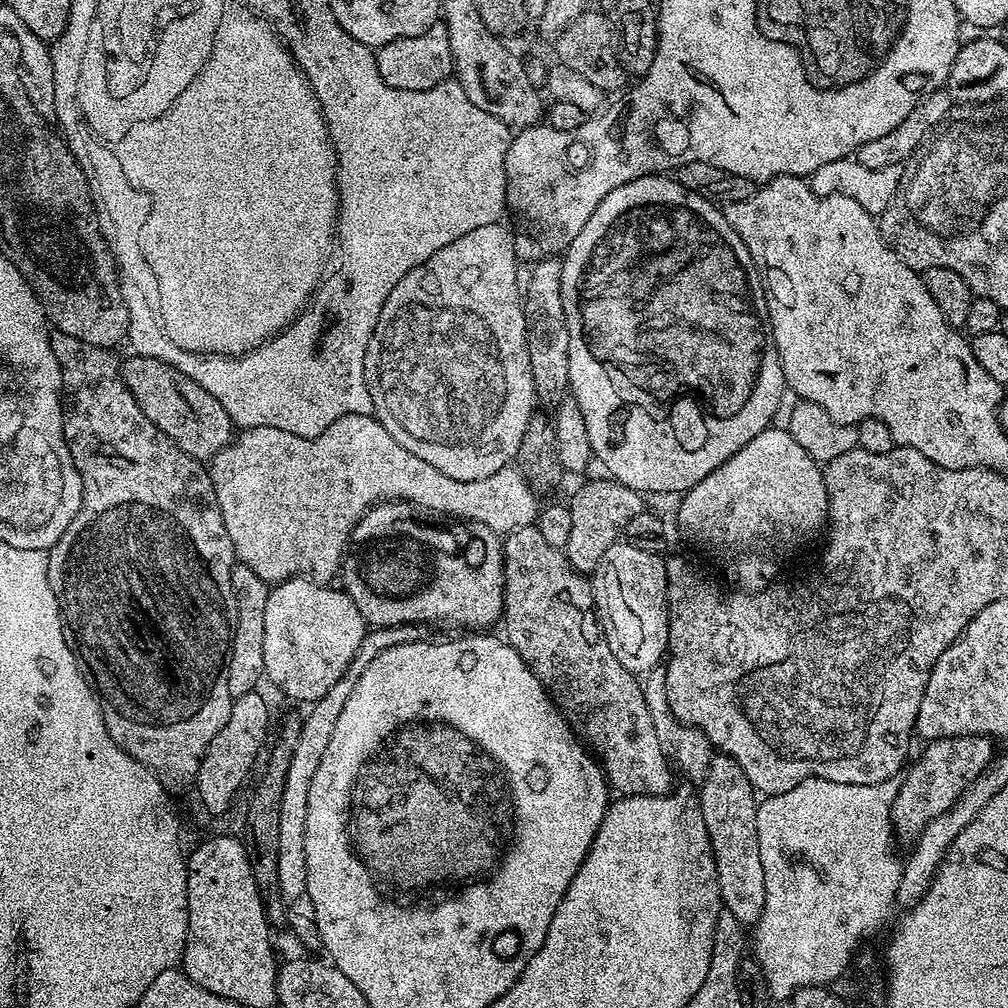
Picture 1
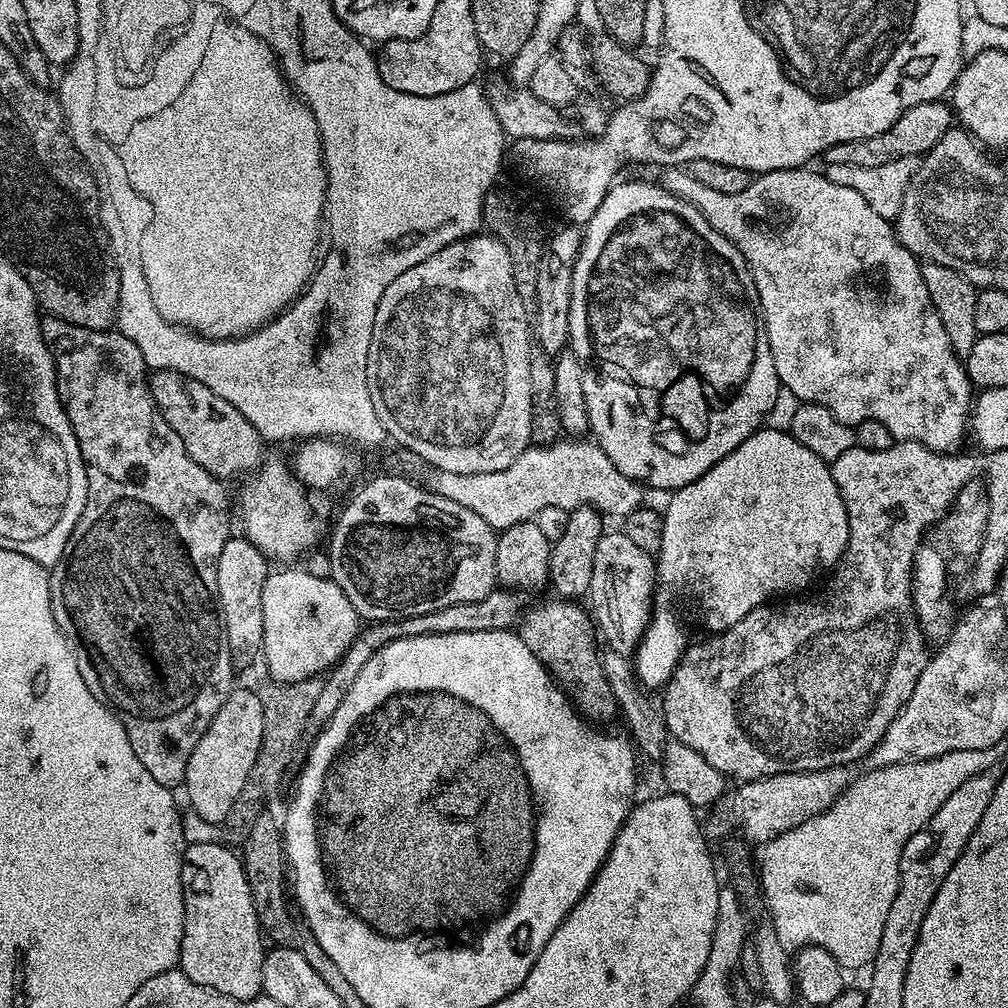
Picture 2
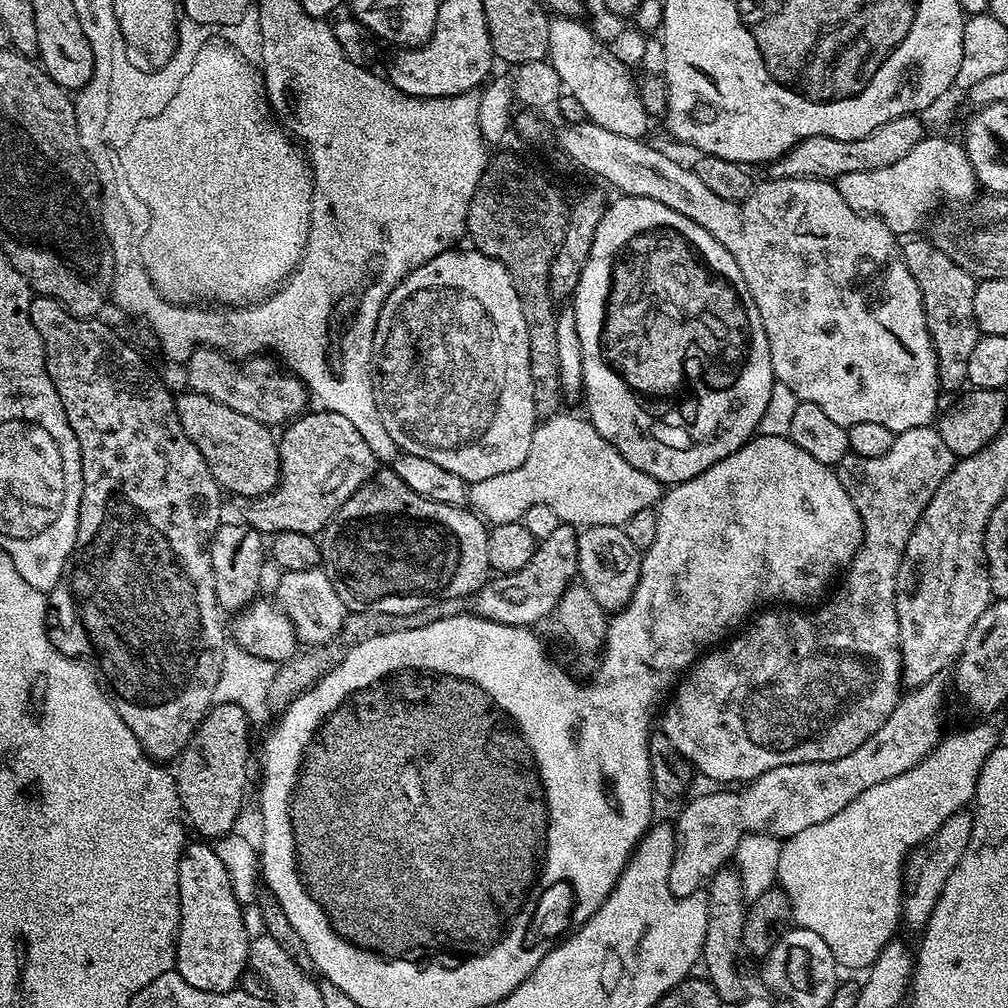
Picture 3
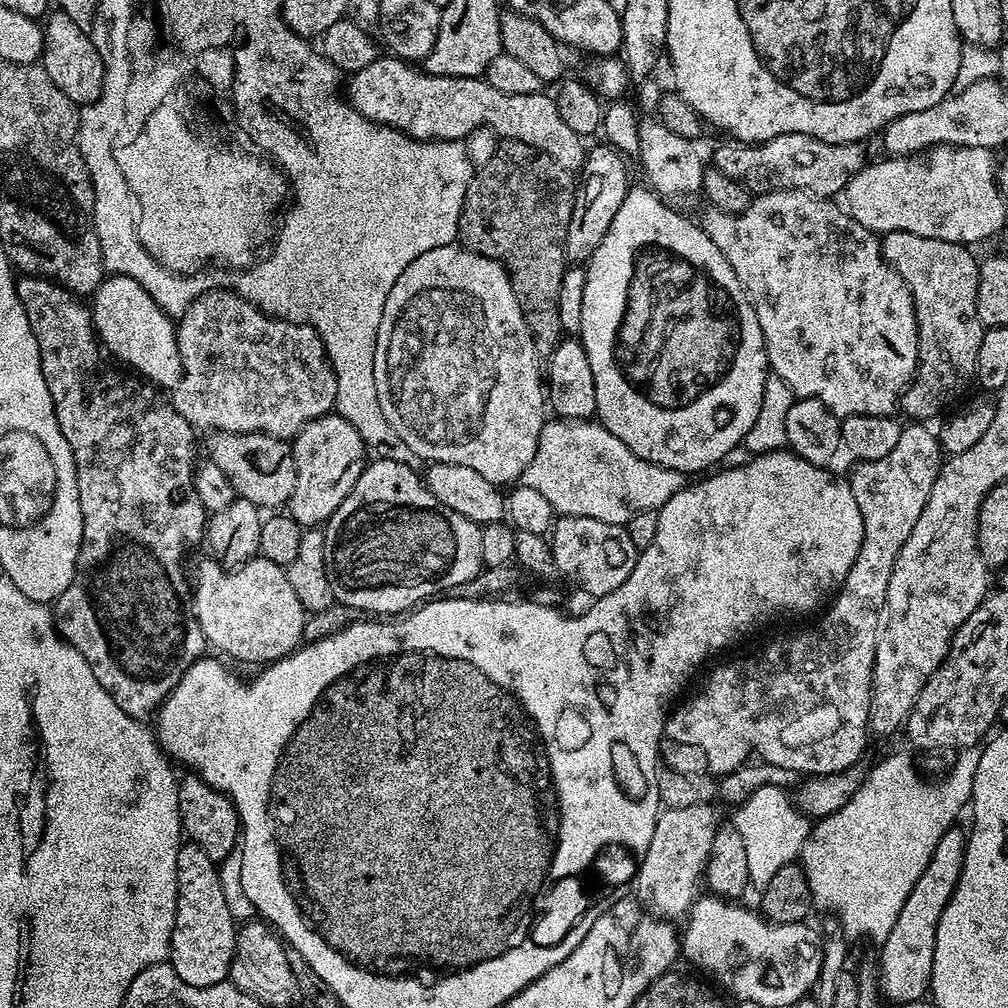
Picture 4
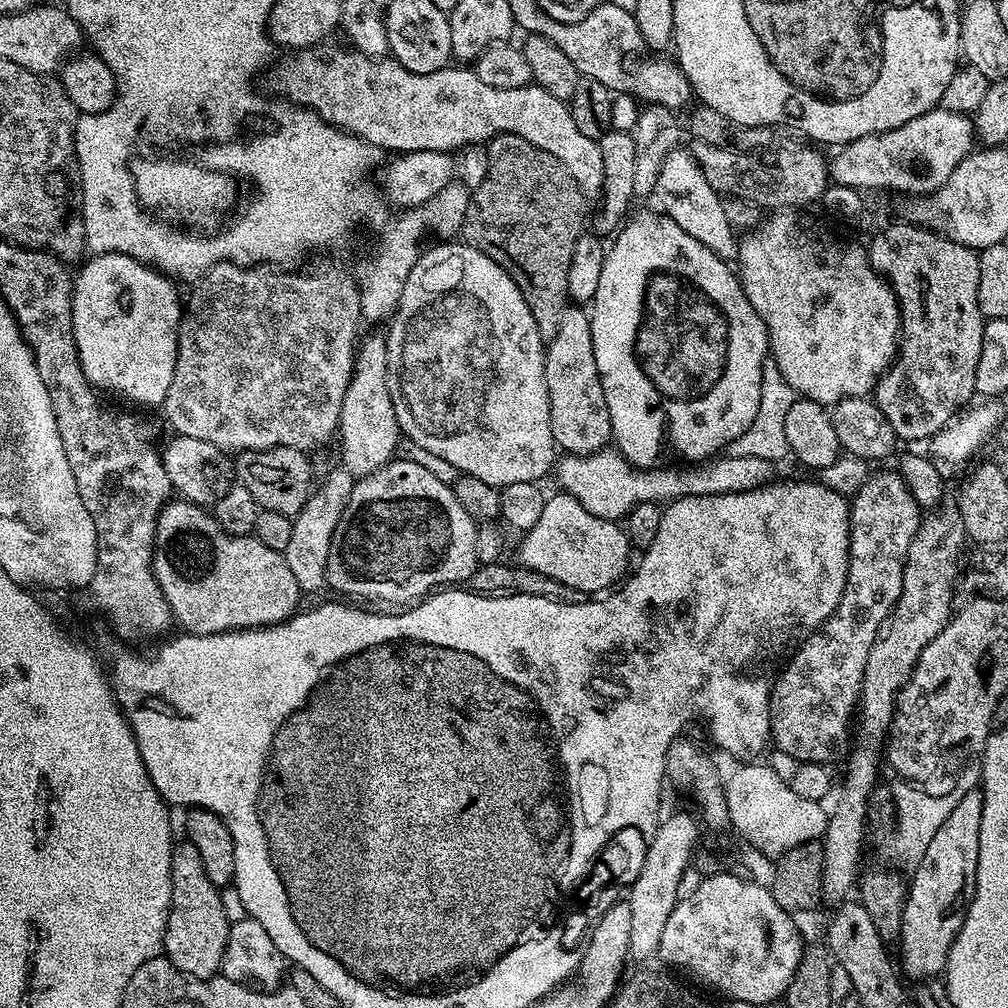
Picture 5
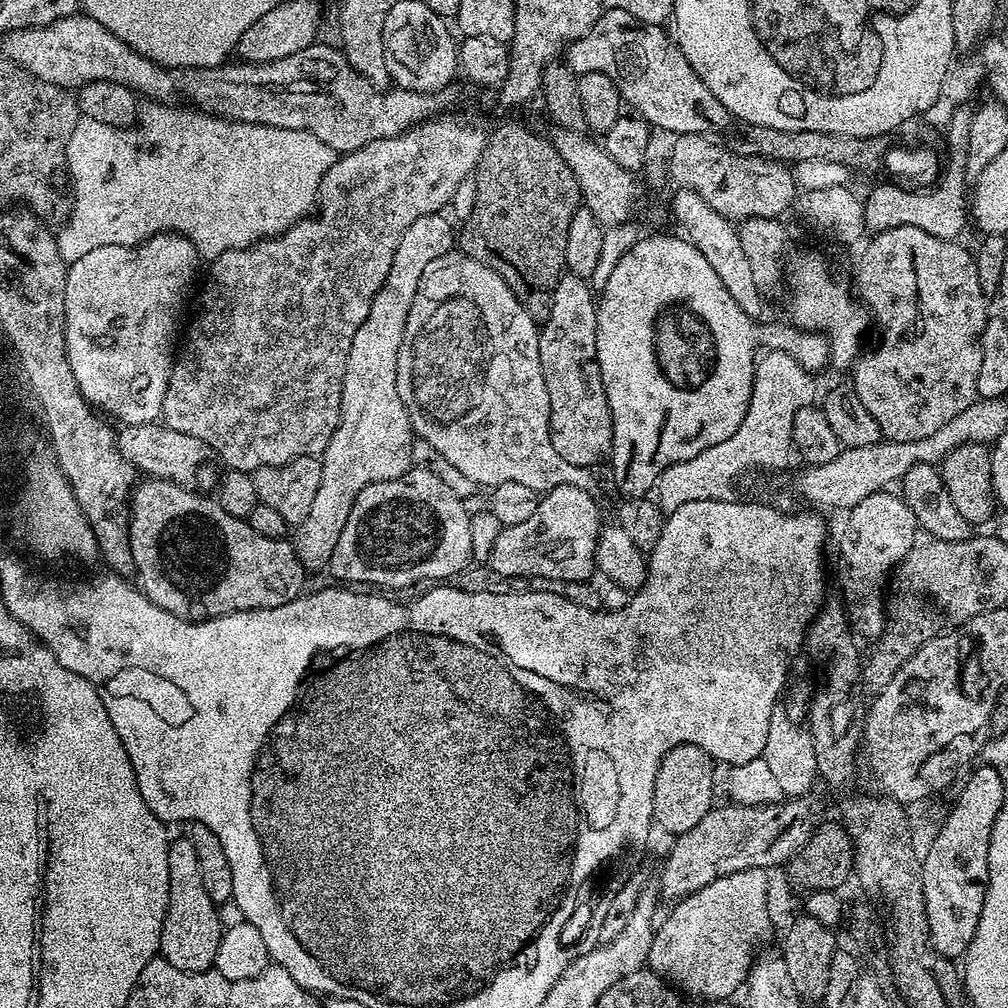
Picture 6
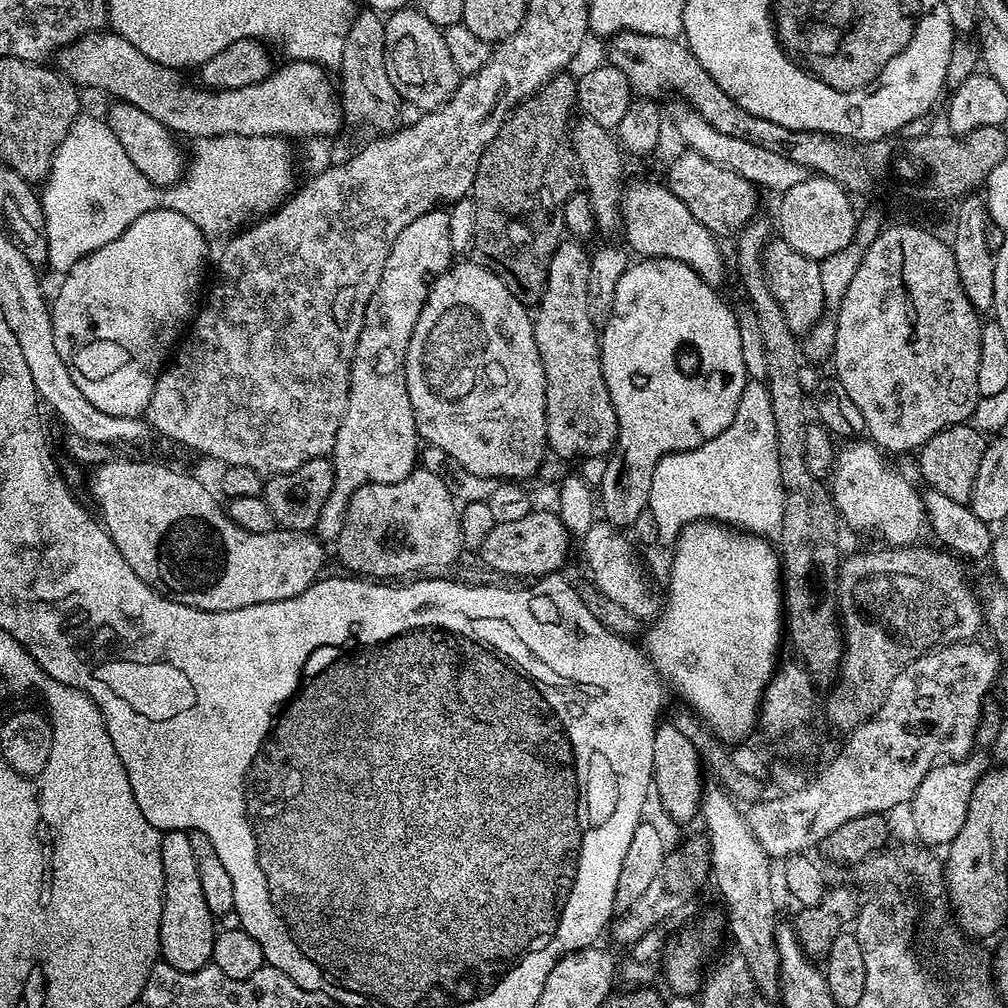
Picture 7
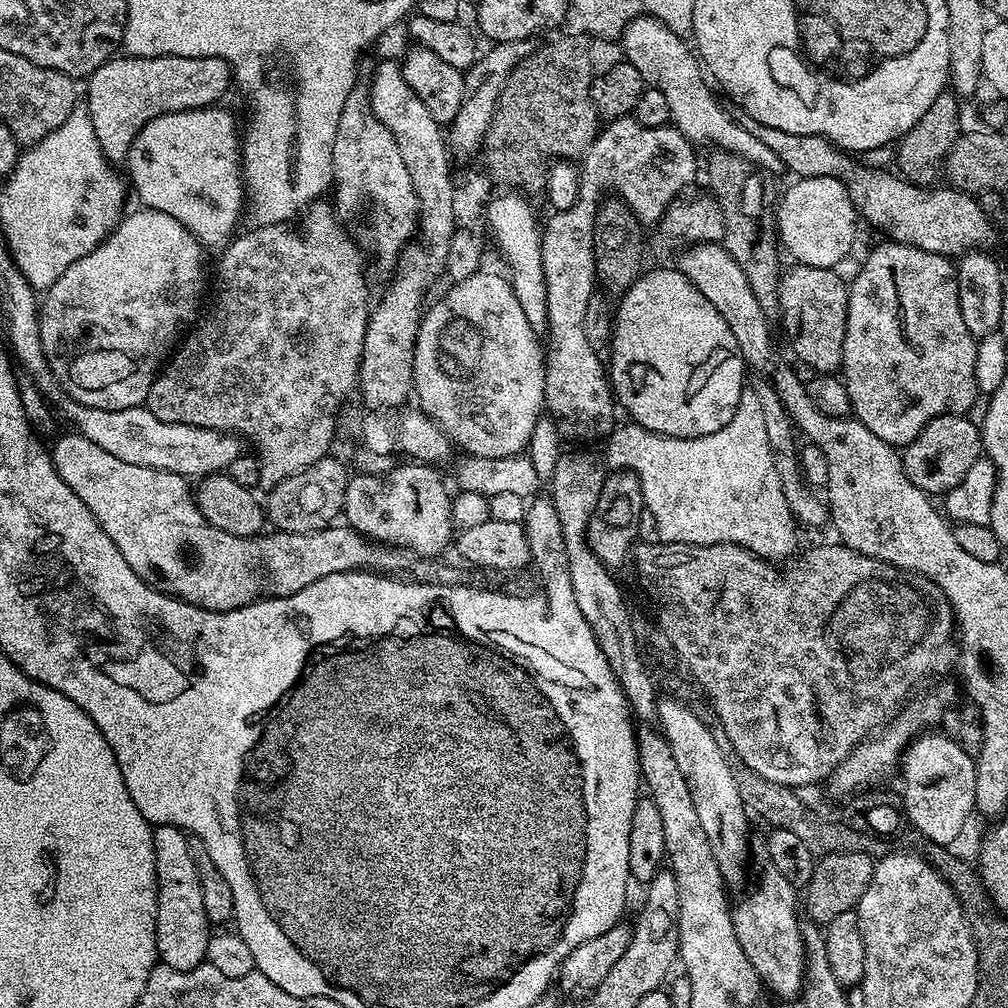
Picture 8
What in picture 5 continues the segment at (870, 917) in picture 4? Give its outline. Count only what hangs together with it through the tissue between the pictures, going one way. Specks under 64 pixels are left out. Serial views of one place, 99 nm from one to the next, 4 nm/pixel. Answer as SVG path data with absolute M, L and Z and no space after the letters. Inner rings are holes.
M969 762L956 773L956 780L952 783L951 788L939 793L933 794L924 791L923 788L918 788L914 784L907 782L896 782L896 785L891 785L890 799L894 805L894 825L896 824L896 833L892 836L892 852L904 864L915 866L920 863L922 854L926 854L926 849L930 846L931 840L934 839L934 834L938 830L938 826L942 826L942 822L946 822L946 817L949 816L950 810L954 810L954 806L958 806L958 801L962 798L962 794L966 794L970 790L974 790L980 784L980 766L979 763Z

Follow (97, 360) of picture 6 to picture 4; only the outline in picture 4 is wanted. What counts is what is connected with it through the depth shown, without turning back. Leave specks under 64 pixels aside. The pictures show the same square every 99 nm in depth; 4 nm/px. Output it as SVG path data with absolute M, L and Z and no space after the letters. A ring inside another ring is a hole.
M109 275L90 300L92 327L99 343L133 373L161 390L171 390L182 378L182 358L178 354L176 324L160 309L158 302L134 282L134 278ZM108 348L109 349L108 349ZM112 352L113 353L112 353ZM124 363L124 364L123 364ZM129 364L129 365L128 365ZM141 372L141 373L140 373Z

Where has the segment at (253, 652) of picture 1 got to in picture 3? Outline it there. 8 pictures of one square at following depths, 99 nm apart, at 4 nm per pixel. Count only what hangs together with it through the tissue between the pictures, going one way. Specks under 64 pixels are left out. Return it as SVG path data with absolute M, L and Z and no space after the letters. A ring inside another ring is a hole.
M245 522L238 524L221 523L219 530L212 535L212 547L208 553L212 559L216 602L225 613L239 613L261 595L260 579L264 576L266 564L266 540L258 529Z

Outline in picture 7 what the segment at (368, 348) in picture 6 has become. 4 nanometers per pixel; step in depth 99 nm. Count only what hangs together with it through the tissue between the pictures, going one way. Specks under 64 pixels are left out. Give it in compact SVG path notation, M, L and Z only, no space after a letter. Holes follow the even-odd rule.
M440 206L422 214L422 218L414 218L414 222L394 238L394 246L390 246L382 282L378 282L378 290L374 290L366 306L362 334L352 359L348 409L342 426L338 426L338 438L330 453L334 484L314 529L316 539L321 542L335 542L342 534L354 490L367 484L402 482L402 478L418 467L416 419L406 390L406 350L433 279L453 263L450 218Z

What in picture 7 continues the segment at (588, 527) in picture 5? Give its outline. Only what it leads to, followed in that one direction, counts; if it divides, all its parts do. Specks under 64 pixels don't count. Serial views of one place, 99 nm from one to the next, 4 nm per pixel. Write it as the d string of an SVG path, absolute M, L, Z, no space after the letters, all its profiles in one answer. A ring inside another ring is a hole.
M534 510L518 522L496 523L494 530L486 534L486 540L482 542L478 556L481 556L479 559L487 567L502 573L506 578L512 576L539 578L561 571L560 567L568 556L568 540L570 541L570 533L555 511Z

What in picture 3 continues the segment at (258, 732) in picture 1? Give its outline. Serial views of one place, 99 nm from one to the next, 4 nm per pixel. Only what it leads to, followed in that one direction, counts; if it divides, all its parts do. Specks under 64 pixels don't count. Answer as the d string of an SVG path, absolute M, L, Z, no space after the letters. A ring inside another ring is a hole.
M215 703L190 738L174 764L176 789L187 823L200 838L231 833L237 826L244 791L248 788L248 742L252 722L245 710L234 703Z

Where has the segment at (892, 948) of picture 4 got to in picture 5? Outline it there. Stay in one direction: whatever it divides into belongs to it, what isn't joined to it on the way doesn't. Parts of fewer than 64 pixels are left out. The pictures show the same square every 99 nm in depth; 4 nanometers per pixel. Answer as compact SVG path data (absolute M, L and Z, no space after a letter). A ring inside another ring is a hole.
M979 787L962 794L958 801L958 806L950 810L946 817L946 822L938 826L938 830L931 840L930 846L926 849L926 854L922 854L920 863L915 865L916 872L910 876L908 884L908 897L904 900L904 909L902 910L902 926L900 927L900 958L898 954L898 964L903 967L910 975L916 979L916 982L927 982L933 978L939 977L943 973L950 946L954 938L962 928L962 922L966 918L968 903L972 901L974 886L976 885L976 871L978 870L978 830L982 830L982 806L984 805L984 793Z

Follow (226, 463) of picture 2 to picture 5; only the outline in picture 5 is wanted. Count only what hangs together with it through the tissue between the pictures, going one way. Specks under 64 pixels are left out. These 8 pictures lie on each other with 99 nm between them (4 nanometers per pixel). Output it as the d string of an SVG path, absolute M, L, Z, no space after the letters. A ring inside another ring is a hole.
M271 448L270 450L262 450L261 452L241 452L234 460L234 476L242 486L246 486L246 490L250 490L250 494L254 494L254 502L260 505L263 510L278 510L278 514L286 514L287 516L297 516L302 510L302 506L308 500L310 493L314 488L314 480L312 484L312 464L308 461L309 457L305 453L299 452L297 448Z

